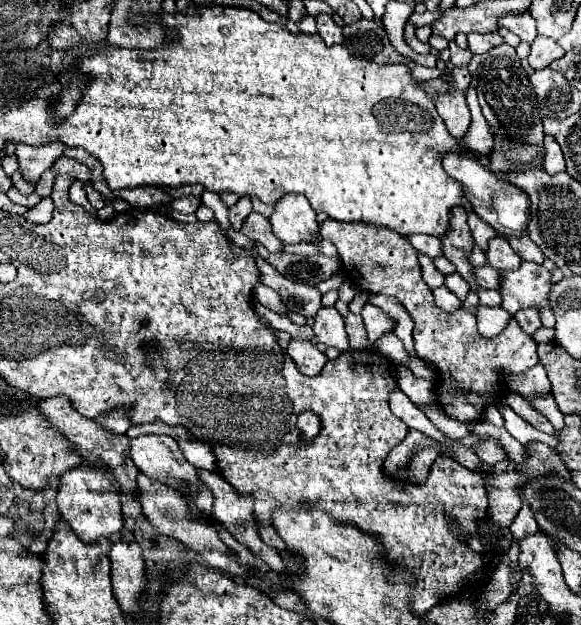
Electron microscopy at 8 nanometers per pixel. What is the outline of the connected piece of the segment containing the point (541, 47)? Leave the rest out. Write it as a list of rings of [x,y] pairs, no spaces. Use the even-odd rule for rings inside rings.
[[[536,37],[532,51],[528,55],[528,63],[532,69],[544,69],[554,59],[560,59],[562,55],[564,55],[564,49],[556,41],[546,39],[546,37]]]

